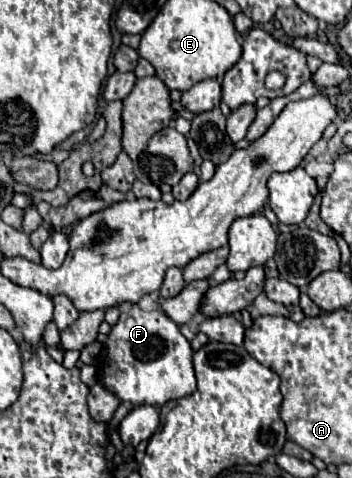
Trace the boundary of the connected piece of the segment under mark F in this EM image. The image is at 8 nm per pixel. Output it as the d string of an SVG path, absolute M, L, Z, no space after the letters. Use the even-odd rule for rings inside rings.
M132 304L128 312L120 314L120 320L110 330L104 346L106 358L102 364L102 384L122 402L132 406L162 406L168 400L194 394L196 376L192 366L192 346L180 332L178 324L170 322L162 310L146 312L138 304Z

